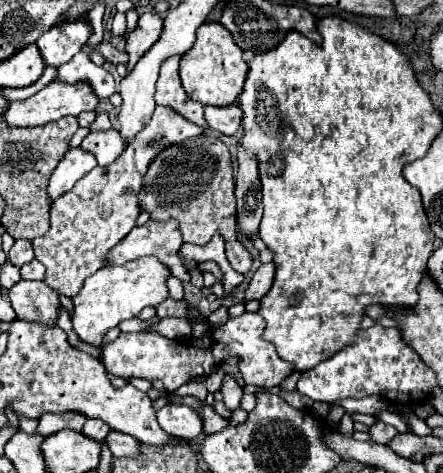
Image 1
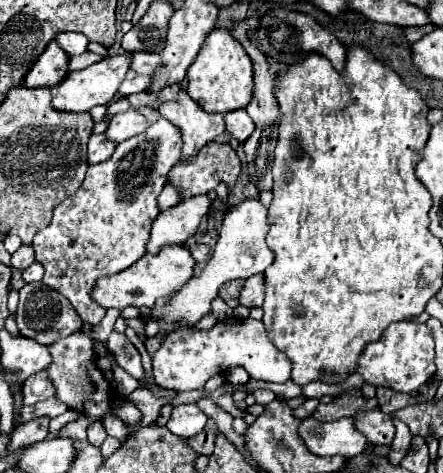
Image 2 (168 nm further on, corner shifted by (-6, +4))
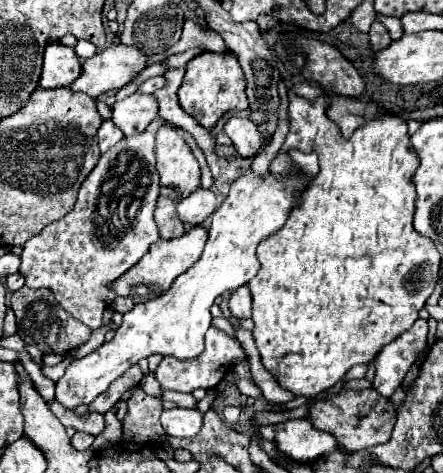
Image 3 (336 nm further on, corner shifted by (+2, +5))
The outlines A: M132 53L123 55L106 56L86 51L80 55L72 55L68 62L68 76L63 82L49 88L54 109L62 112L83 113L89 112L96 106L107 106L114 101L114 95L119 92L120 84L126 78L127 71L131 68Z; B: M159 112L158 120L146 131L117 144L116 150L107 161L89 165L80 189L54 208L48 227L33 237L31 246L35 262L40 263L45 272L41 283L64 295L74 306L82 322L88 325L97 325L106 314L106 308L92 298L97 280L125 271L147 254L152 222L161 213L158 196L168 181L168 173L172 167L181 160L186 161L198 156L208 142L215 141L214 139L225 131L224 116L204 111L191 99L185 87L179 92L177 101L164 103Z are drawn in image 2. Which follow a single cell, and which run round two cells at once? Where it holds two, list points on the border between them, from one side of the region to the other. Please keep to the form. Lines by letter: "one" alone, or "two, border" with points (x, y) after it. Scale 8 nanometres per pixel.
A: two, border (108, 56), (84, 68), (69, 72)
B: two, border (159, 116), (163, 115), (179, 131), (181, 139), (179, 157), (181, 159)

